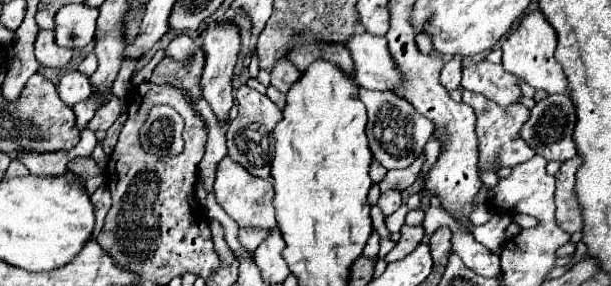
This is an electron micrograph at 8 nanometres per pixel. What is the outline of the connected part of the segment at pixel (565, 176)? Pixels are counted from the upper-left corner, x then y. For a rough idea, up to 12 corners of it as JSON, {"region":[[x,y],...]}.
{"region":[[582,159],[556,173],[556,221],[568,235],[582,229],[574,181]]}

